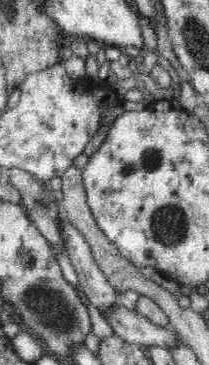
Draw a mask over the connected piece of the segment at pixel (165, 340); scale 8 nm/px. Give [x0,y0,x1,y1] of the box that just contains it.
[101,301,178,349]

